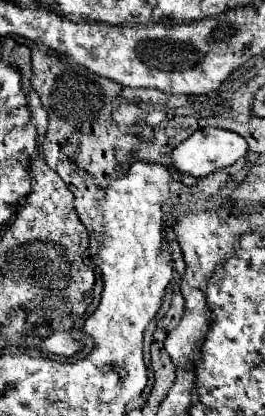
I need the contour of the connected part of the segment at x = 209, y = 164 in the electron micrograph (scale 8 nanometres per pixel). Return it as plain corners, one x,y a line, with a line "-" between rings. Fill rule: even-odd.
204,127
204,129
194,131
186,141
182,141
172,151
172,165
182,173
190,173
194,177
204,177
218,169
234,165
246,153
248,153
248,143
238,133
226,131
226,129
216,129
216,127

